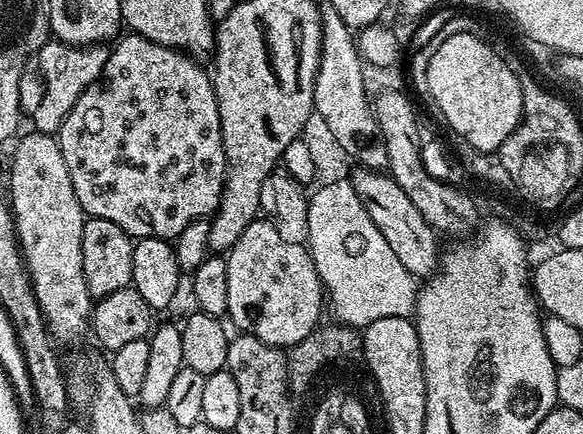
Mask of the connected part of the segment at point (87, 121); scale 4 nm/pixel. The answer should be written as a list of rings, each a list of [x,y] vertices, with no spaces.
[[[134,33],[125,35],[110,48],[98,81],[83,90],[69,117],[65,117],[57,140],[83,212],[93,219],[113,221],[136,240],[173,241],[189,221],[215,214],[227,179],[215,85],[190,54]]]

